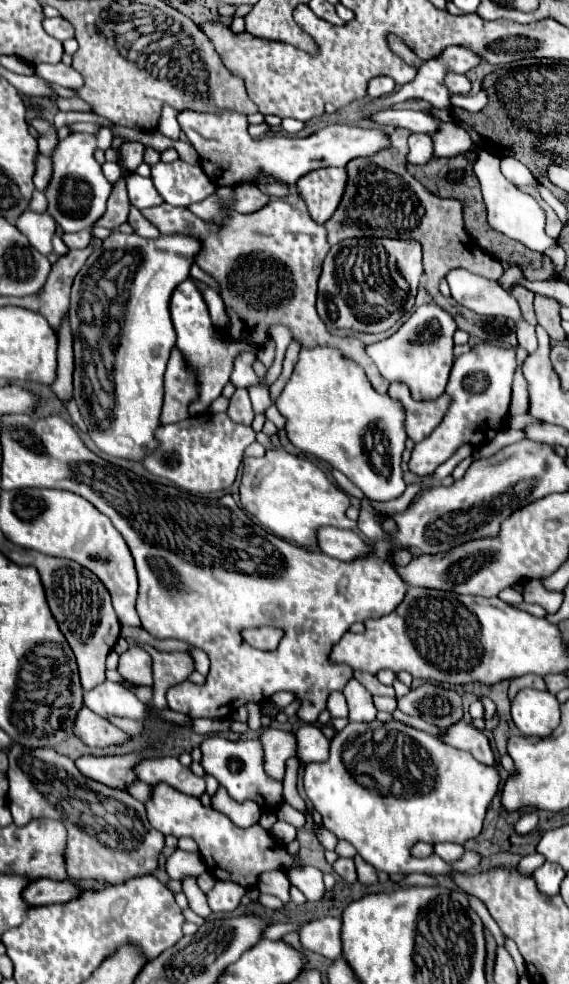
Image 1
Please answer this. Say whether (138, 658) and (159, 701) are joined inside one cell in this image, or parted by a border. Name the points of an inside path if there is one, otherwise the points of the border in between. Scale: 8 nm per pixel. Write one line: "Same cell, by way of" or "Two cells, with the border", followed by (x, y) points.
Two cells, with the border (139, 645), (141, 648), (146, 649), (153, 658), (152, 668), (154, 685), (152, 687)

